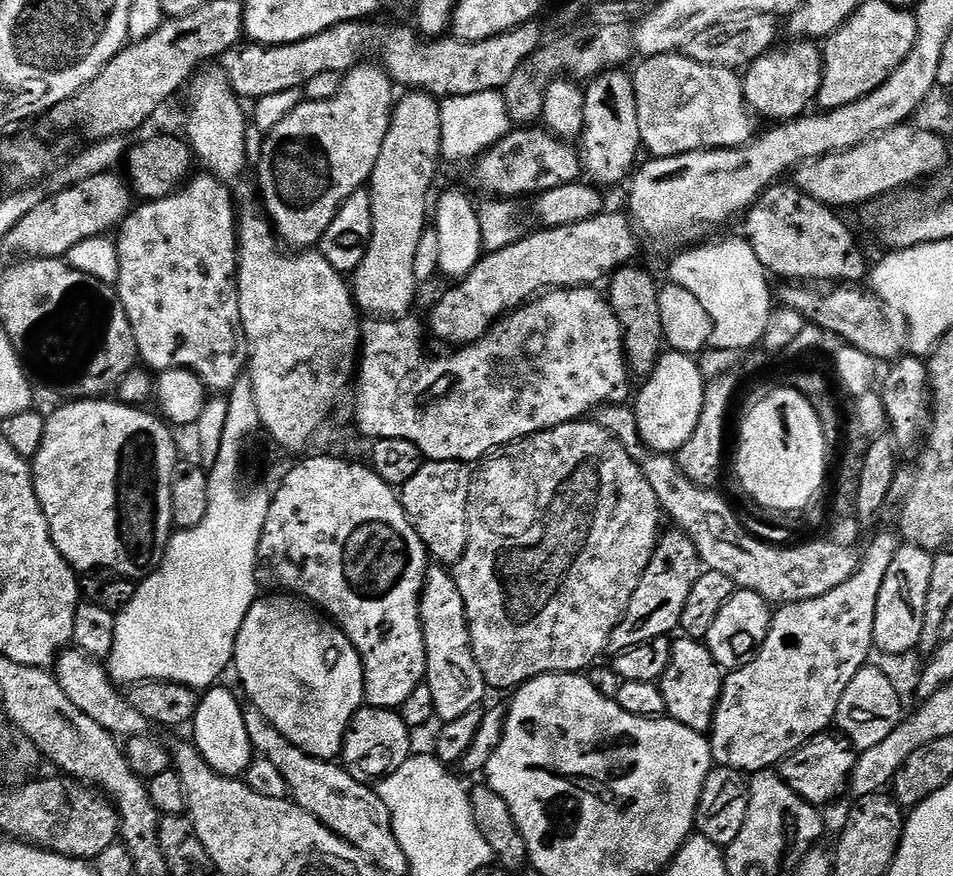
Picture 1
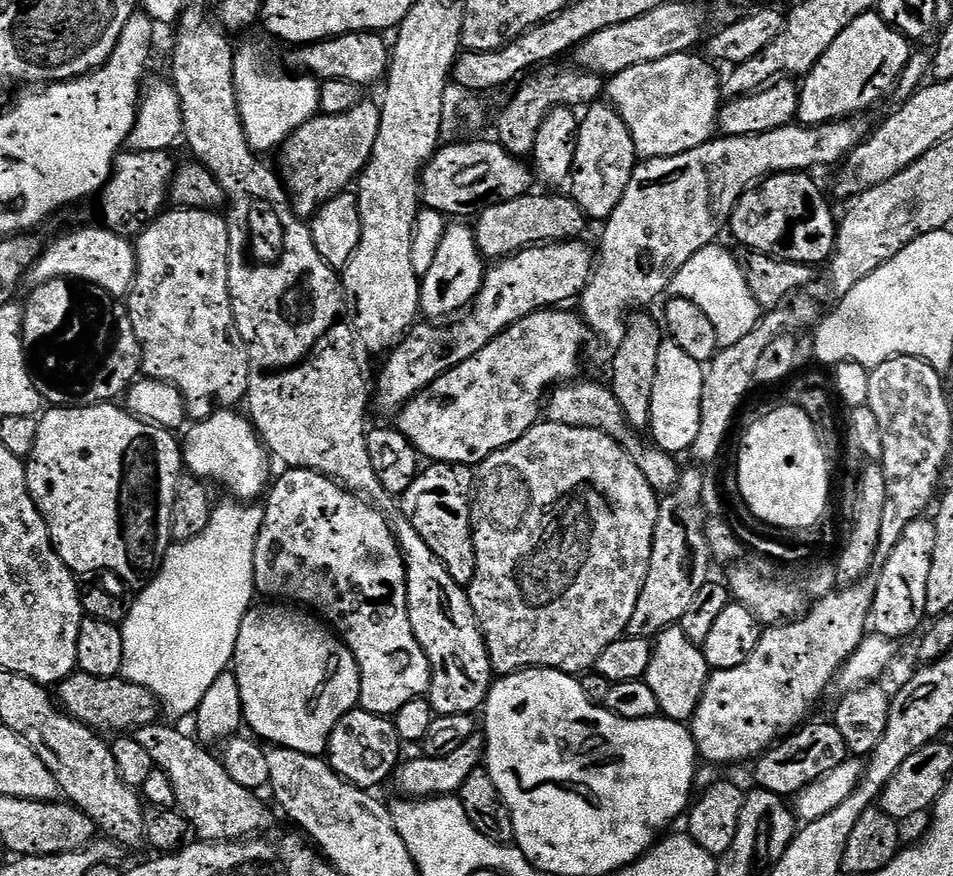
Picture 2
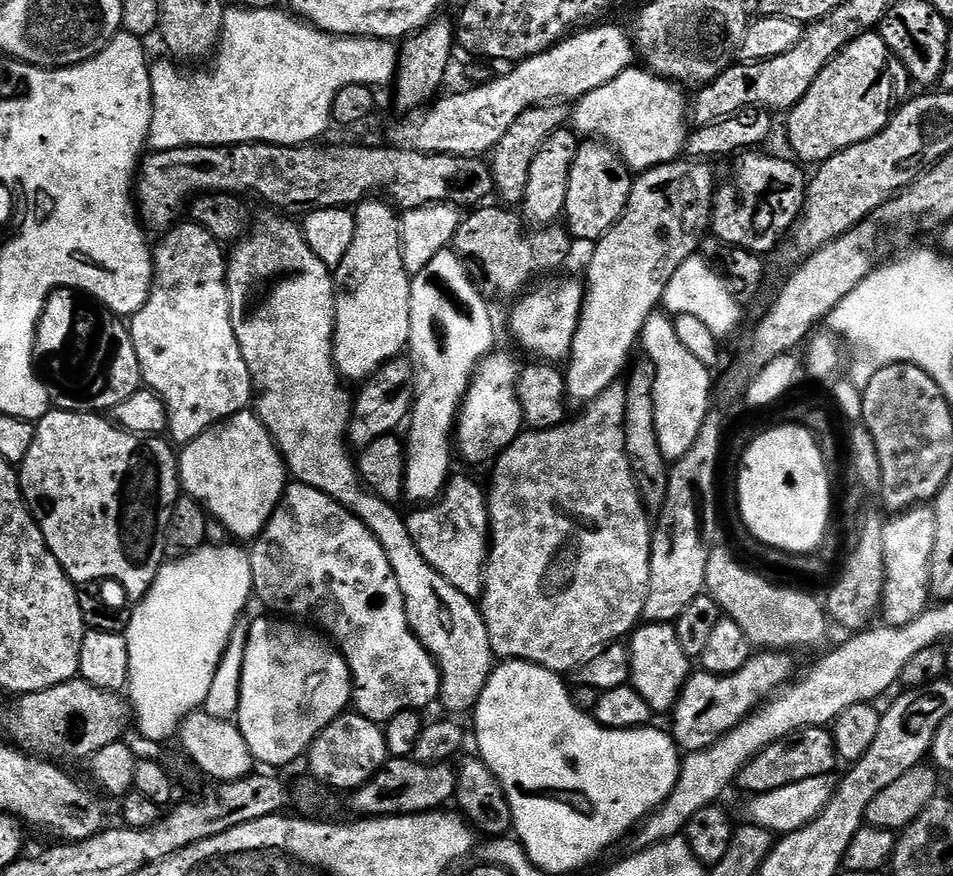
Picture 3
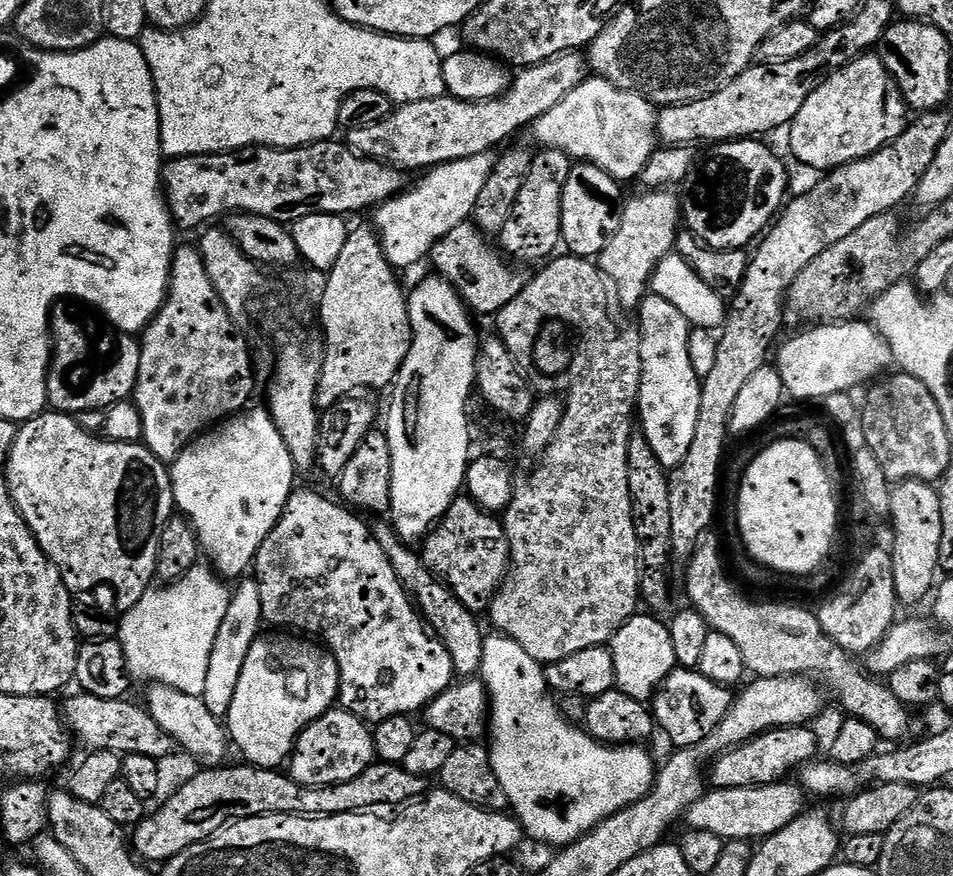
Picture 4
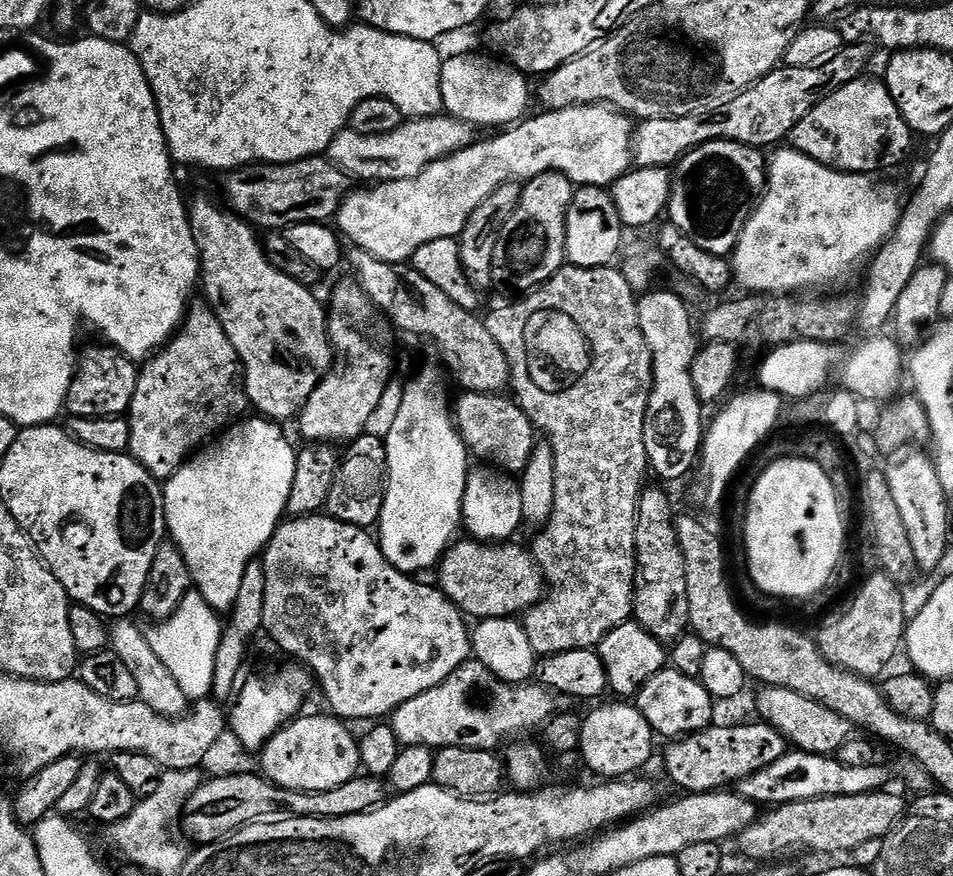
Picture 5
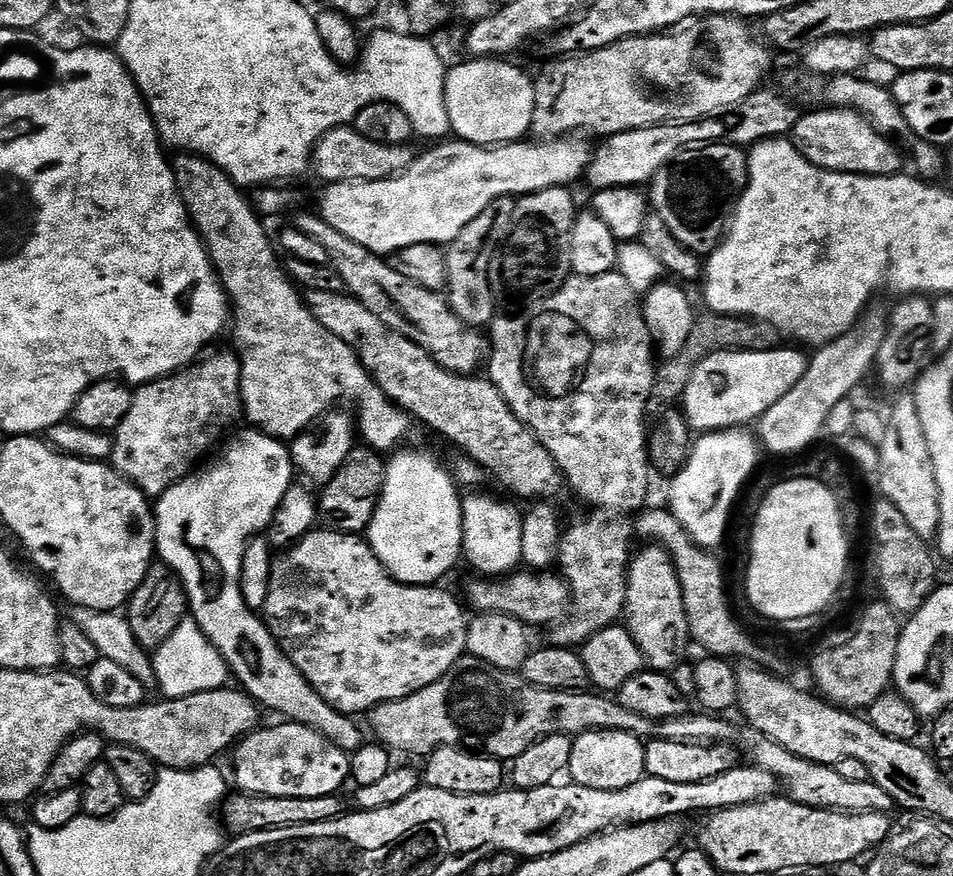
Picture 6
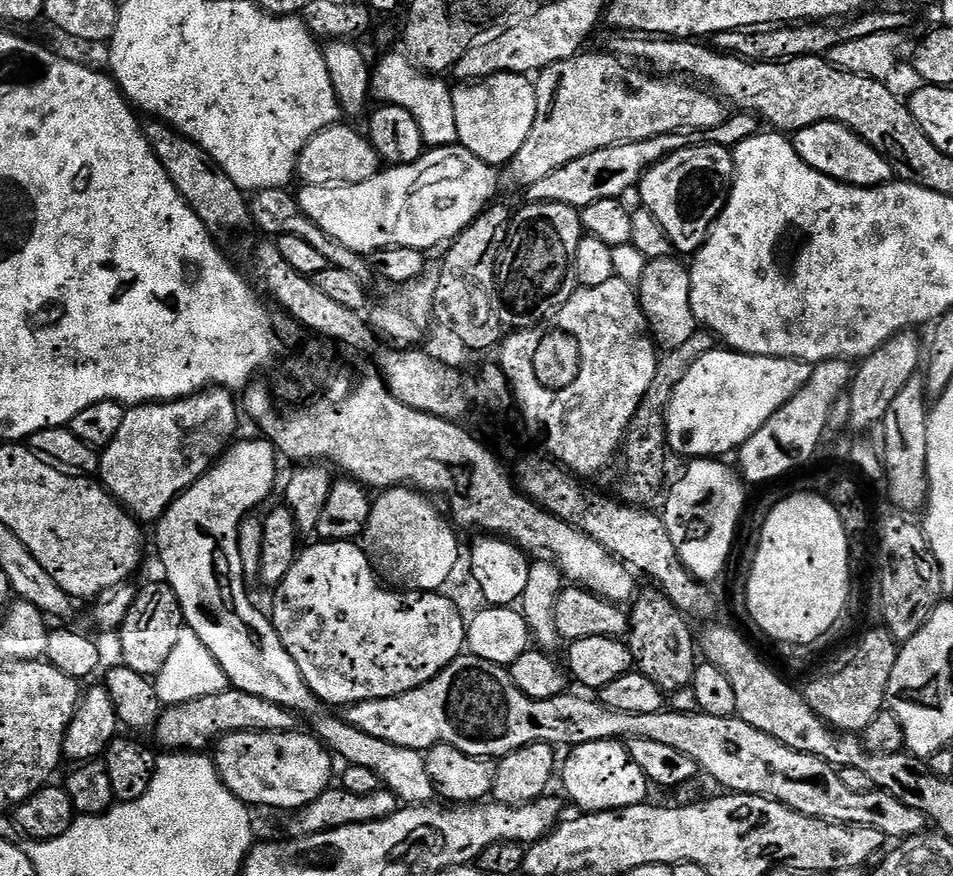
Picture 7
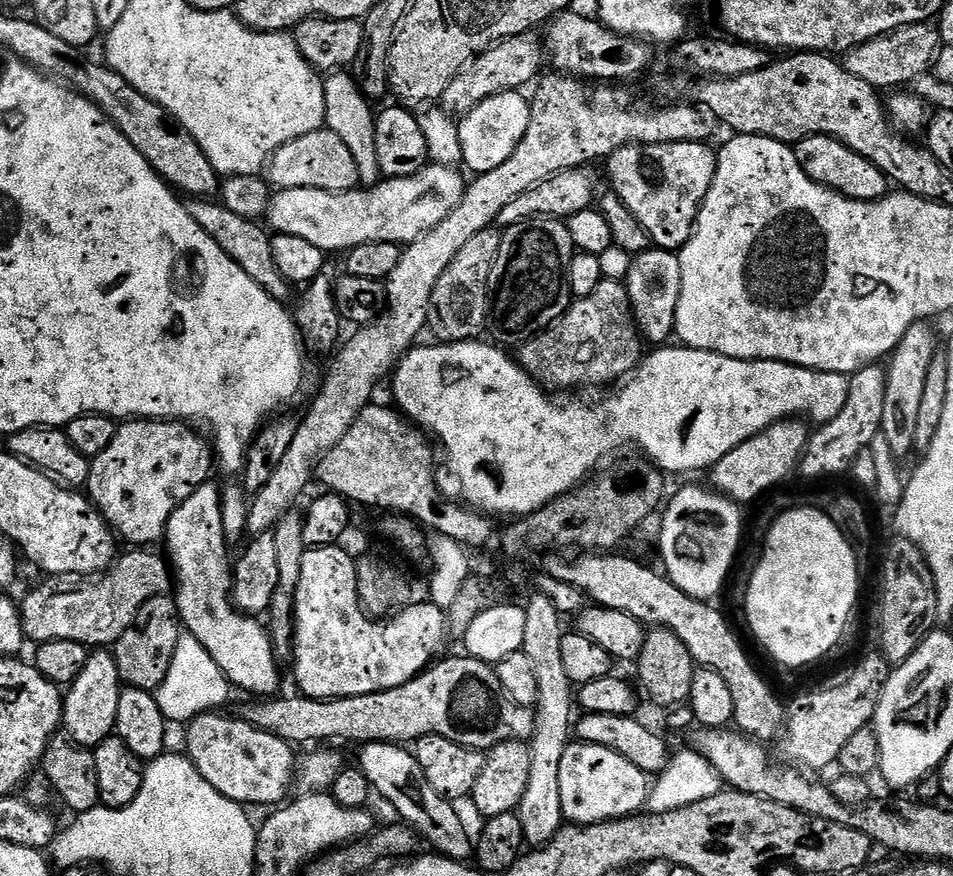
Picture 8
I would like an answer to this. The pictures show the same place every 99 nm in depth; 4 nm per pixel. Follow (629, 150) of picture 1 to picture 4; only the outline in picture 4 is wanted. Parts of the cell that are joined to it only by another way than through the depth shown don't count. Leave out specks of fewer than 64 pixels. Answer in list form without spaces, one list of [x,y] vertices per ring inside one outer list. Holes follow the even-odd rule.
[[[583,162],[573,163],[570,178],[566,178],[566,186],[562,194],[562,230],[560,239],[567,251],[574,256],[585,258],[599,257],[602,251],[614,238],[620,225],[622,199],[620,200],[621,181],[615,180],[606,170],[596,164]]]

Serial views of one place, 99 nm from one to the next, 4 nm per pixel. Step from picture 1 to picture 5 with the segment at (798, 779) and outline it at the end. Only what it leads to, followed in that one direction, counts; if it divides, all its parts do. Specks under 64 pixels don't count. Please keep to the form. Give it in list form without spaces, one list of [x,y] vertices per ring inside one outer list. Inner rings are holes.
[[[763,722],[736,724],[733,728],[713,726],[695,732],[693,736],[681,736],[679,740],[665,743],[664,772],[684,794],[718,792],[739,785],[740,781],[766,770],[766,766],[778,762],[790,750],[786,737]]]

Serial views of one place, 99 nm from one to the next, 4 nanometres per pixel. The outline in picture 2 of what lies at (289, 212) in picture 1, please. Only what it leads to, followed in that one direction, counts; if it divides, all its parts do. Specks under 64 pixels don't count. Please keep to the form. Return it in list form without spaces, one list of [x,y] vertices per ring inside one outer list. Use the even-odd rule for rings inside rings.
[[[361,102],[346,110],[346,114],[313,116],[284,141],[278,152],[278,175],[290,197],[292,211],[297,216],[315,216],[327,200],[345,191],[359,177],[372,157],[379,125],[379,107],[375,103]]]

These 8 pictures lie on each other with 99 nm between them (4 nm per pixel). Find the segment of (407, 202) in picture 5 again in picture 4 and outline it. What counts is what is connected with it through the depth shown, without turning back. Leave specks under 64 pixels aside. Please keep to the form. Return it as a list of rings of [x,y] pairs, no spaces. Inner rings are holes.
[[[588,78],[579,84],[554,110],[542,114],[531,125],[530,133],[541,149],[557,148],[571,156],[573,161],[596,164],[615,180],[635,181],[657,151],[657,105],[645,96],[627,92],[603,78]],[[492,152],[474,154],[470,158],[452,160],[448,164],[437,164],[435,168],[425,171],[420,181],[400,193],[393,200],[387,200],[375,209],[374,227],[380,234],[380,241],[384,247],[388,261],[397,270],[412,268],[420,259],[427,257],[431,253],[433,246],[442,239],[454,226],[465,223],[475,213],[478,194],[482,194],[482,186],[486,186],[486,178],[490,178],[494,156]]]

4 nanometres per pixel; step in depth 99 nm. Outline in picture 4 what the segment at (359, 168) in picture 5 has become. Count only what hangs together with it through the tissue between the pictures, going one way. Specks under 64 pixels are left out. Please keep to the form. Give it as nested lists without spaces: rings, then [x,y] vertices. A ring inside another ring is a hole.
[[[579,51],[565,52],[562,56],[555,56],[552,60],[547,60],[545,64],[535,64],[532,68],[517,71],[507,92],[494,97],[493,100],[464,101],[445,94],[422,102],[401,104],[393,111],[392,117],[388,120],[376,122],[374,126],[351,129],[347,133],[346,143],[352,151],[360,156],[369,156],[371,160],[393,164],[394,167],[401,170],[409,170],[408,168],[431,170],[437,164],[448,164],[452,160],[461,160],[470,158],[474,154],[492,152],[503,140],[510,139],[519,128],[527,129],[535,124],[538,118],[542,118],[542,114],[554,110],[554,106],[558,106],[558,102],[562,102],[566,98],[566,94],[570,94],[570,90],[583,84],[586,79],[584,66],[586,67],[586,60]]]

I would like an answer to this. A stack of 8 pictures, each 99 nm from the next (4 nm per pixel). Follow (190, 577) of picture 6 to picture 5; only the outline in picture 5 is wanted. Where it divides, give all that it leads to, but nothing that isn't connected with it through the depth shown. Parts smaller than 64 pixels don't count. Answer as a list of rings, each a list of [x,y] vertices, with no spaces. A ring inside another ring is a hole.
[[[255,418],[256,420],[248,419],[241,419],[239,422],[231,425],[215,442],[201,447],[195,455],[185,460],[176,469],[176,473],[169,476],[163,485],[164,513],[166,514],[166,522],[168,523],[167,535],[170,537],[171,543],[178,546],[182,558],[186,558],[186,564],[192,575],[192,583],[195,591],[200,593],[201,598],[217,614],[231,613],[232,607],[234,606],[234,598],[238,598],[238,589],[242,586],[242,574],[246,574],[246,566],[250,566],[250,562],[257,559],[263,553],[264,549],[268,547],[268,543],[272,541],[272,536],[276,533],[276,529],[280,527],[282,521],[285,519],[288,511],[288,499],[290,498],[290,486],[294,486],[297,449],[295,447],[292,448],[291,442],[284,437],[284,432],[280,429],[283,427],[279,423],[263,418]]]

